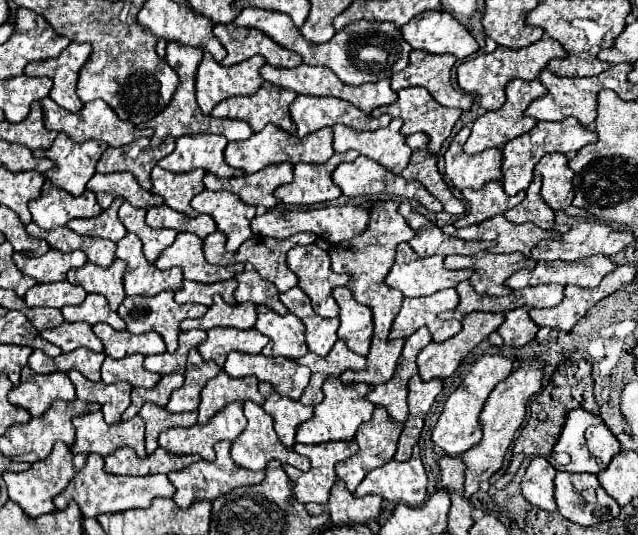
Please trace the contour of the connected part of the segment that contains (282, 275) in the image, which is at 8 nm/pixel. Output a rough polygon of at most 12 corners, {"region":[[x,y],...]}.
{"region":[[314,233],[286,241],[254,235],[234,253],[284,293],[298,285],[286,253]]}

